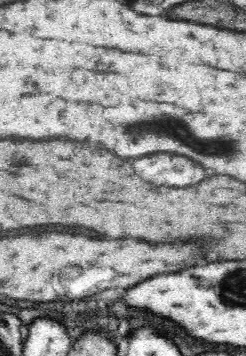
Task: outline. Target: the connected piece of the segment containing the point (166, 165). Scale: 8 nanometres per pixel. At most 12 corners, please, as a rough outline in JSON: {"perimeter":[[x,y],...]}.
{"perimeter":[[169,153],[135,159],[145,181],[185,187],[205,179],[191,159]]}

